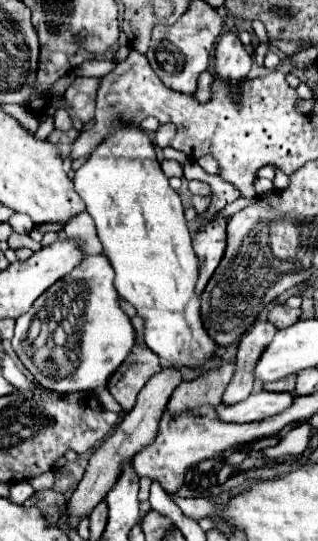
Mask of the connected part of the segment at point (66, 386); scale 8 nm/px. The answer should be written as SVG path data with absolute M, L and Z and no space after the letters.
M103 253L85 257L79 267L75 267L69 275L65 275L65 279L59 279L53 285L53 291L57 293L57 307L61 307L63 319L81 325L81 349L75 349L79 351L79 363L75 371L65 375L63 379L49 379L43 375L37 381L47 389L57 391L59 395L105 387L109 377L117 371L117 367L125 361L135 345L135 329L131 325L131 319L119 305L119 295L113 287L113 267L109 259Z

